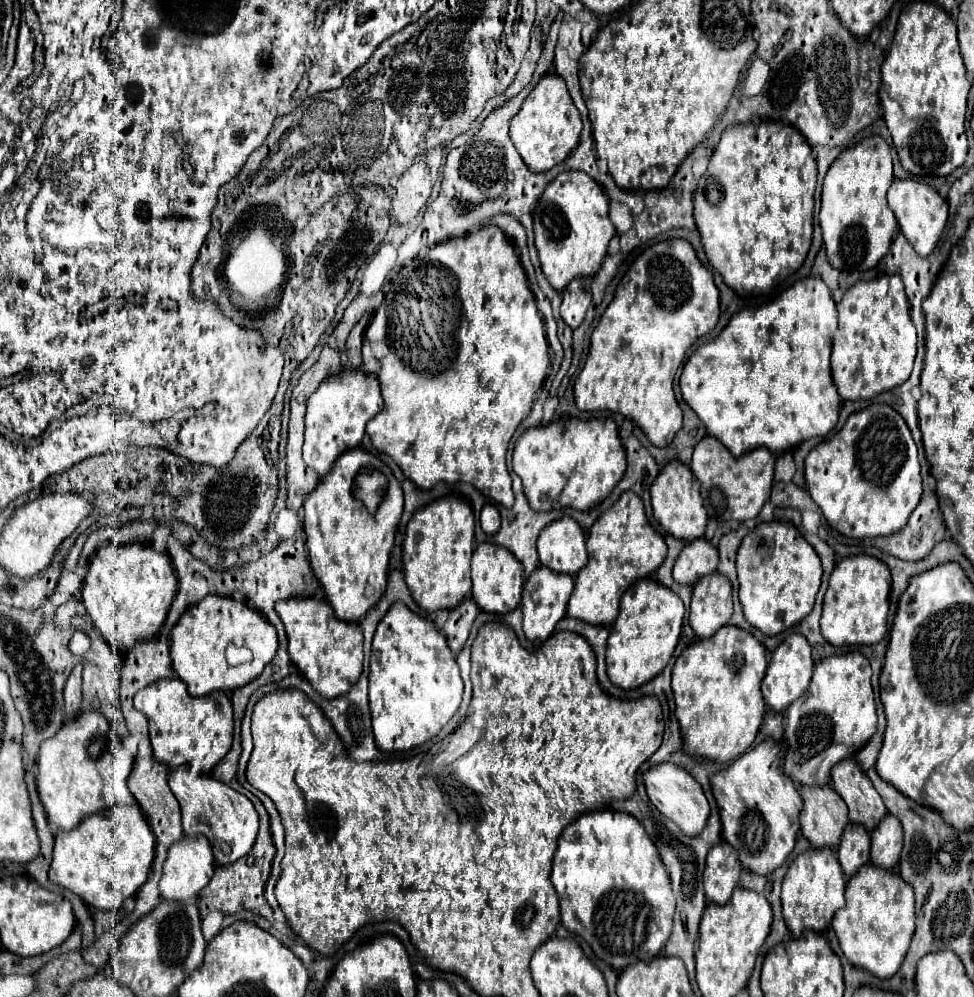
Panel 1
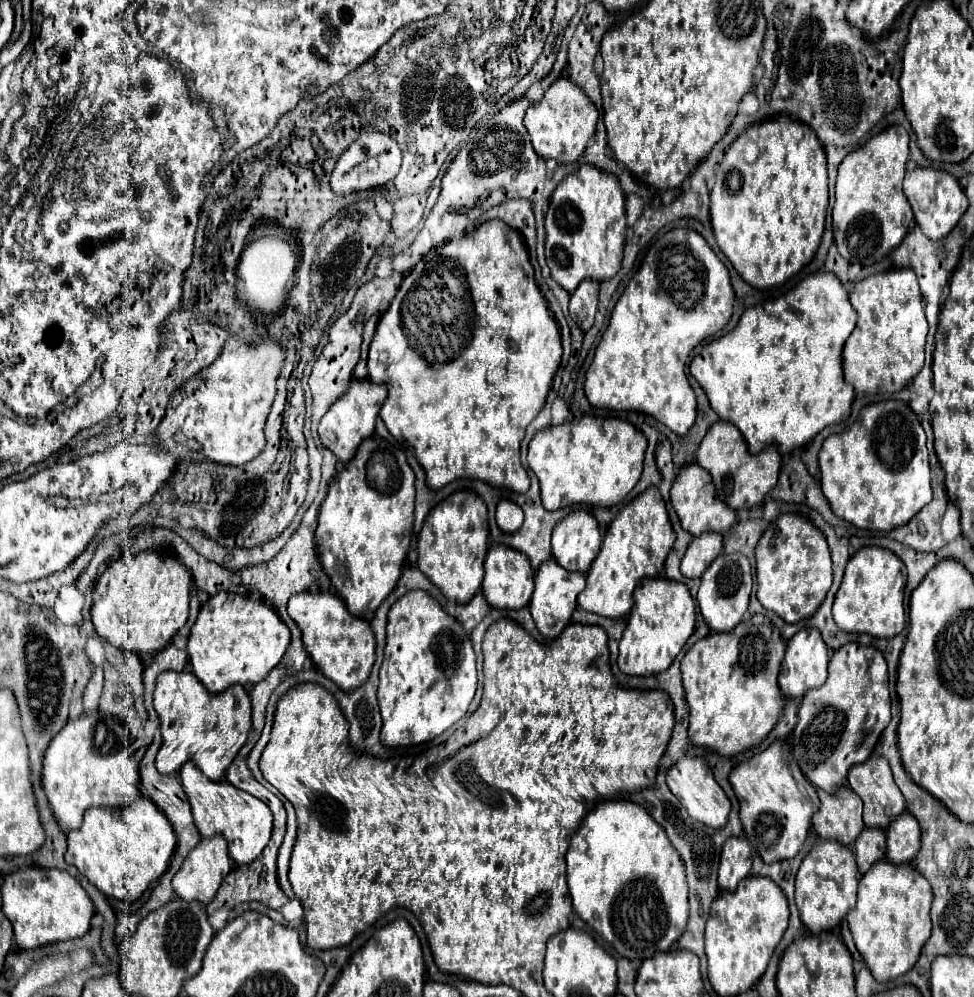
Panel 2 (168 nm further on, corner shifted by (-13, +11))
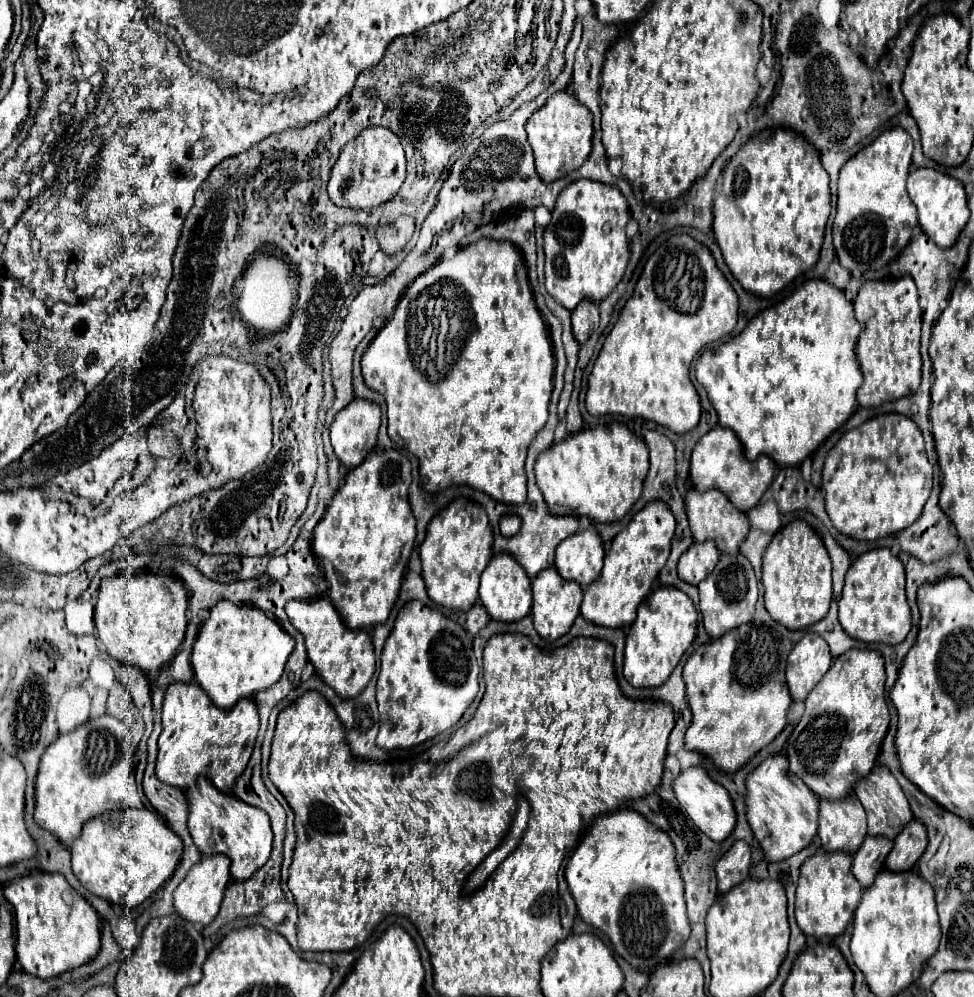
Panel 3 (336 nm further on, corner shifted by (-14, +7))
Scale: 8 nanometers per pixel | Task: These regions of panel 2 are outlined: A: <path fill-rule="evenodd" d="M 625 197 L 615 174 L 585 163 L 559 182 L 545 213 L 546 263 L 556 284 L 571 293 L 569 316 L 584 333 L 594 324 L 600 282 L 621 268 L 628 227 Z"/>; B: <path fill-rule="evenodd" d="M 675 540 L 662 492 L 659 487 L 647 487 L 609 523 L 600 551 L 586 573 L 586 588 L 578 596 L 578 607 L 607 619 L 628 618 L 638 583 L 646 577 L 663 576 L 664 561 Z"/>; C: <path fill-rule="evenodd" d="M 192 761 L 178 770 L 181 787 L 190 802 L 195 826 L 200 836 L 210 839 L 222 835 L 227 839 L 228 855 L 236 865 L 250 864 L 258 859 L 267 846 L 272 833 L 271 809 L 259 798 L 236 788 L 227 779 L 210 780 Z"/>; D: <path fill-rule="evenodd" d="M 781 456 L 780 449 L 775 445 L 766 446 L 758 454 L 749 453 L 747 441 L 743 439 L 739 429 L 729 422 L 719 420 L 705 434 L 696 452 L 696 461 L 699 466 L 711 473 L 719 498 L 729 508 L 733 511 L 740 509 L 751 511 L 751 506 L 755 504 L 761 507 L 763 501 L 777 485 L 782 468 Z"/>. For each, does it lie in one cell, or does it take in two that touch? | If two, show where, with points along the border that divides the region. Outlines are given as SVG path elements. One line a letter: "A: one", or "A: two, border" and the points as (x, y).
A: two, border (599, 283), (595, 279), (583, 279), (572, 293)
B: one
C: one
D: one

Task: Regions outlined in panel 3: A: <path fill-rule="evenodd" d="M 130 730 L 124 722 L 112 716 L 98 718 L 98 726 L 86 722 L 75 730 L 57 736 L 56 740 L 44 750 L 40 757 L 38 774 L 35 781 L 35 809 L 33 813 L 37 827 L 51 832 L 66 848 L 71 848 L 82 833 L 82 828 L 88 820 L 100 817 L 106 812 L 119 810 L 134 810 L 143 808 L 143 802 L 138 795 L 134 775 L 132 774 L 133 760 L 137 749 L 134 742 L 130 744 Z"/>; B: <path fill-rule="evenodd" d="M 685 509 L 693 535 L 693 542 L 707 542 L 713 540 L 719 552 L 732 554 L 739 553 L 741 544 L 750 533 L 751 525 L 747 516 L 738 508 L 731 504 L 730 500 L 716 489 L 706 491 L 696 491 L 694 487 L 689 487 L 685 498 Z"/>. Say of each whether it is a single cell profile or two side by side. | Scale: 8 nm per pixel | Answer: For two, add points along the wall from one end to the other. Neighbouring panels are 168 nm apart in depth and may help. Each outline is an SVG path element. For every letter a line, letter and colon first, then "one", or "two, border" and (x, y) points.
A: one
B: one

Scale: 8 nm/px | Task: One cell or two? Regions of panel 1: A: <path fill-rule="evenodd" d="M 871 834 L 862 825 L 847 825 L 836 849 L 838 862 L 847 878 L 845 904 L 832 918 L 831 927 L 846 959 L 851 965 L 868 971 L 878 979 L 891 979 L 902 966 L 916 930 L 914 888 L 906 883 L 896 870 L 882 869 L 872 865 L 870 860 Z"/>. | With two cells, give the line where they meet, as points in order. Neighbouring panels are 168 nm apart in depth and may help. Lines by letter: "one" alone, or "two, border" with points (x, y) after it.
A: two, border (870, 863), (867, 862), (848, 879)

